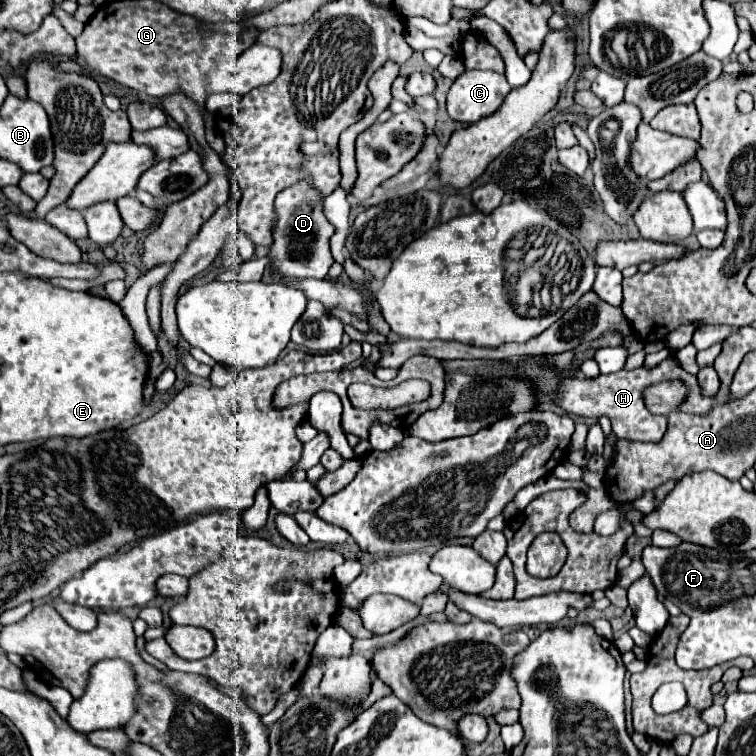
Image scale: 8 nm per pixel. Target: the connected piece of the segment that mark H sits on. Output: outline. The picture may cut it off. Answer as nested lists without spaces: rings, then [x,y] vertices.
[[[666,358],[664,362],[660,362],[656,368],[652,370],[644,370],[644,368],[636,368],[636,370],[620,370],[616,374],[608,374],[608,376],[596,376],[596,378],[564,378],[562,384],[556,390],[556,398],[554,404],[558,408],[562,408],[568,414],[574,416],[582,416],[582,418],[600,418],[600,416],[608,416],[612,420],[612,430],[618,438],[628,438],[628,440],[644,440],[644,442],[658,442],[662,440],[664,432],[666,432],[666,416],[660,414],[652,414],[646,404],[644,404],[644,392],[646,388],[658,384],[658,382],[666,382],[666,380],[682,380],[688,388],[686,398],[680,402],[680,412],[688,412],[688,414],[706,414],[710,410],[710,406],[714,404],[714,398],[704,398],[700,394],[700,386],[696,382],[696,376],[684,372],[674,358]]]

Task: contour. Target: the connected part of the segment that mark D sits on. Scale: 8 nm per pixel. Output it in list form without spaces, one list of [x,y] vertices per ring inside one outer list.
[[[302,182],[282,190],[276,196],[274,204],[276,204],[278,222],[274,228],[274,244],[270,246],[270,254],[268,254],[272,260],[272,266],[280,272],[280,276],[324,278],[334,262],[328,242],[334,236],[336,228],[326,220],[322,212],[320,194]]]

